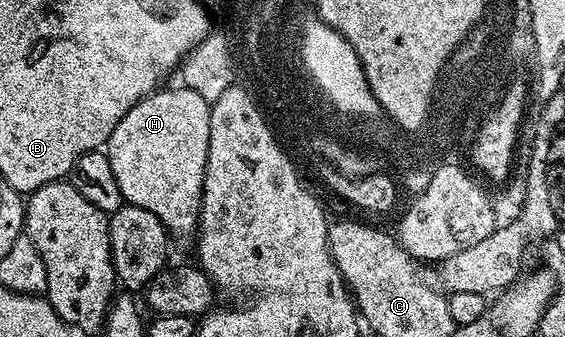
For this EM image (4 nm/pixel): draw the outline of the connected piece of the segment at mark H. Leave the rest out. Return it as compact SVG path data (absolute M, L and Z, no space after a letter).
M184 86L177 88L162 87L144 96L115 126L107 142L111 170L119 181L119 190L124 203L143 206L151 210L159 222L163 222L170 237L196 237L197 219L201 217L201 195L205 189L205 171L209 161L209 109L211 104L194 90Z

